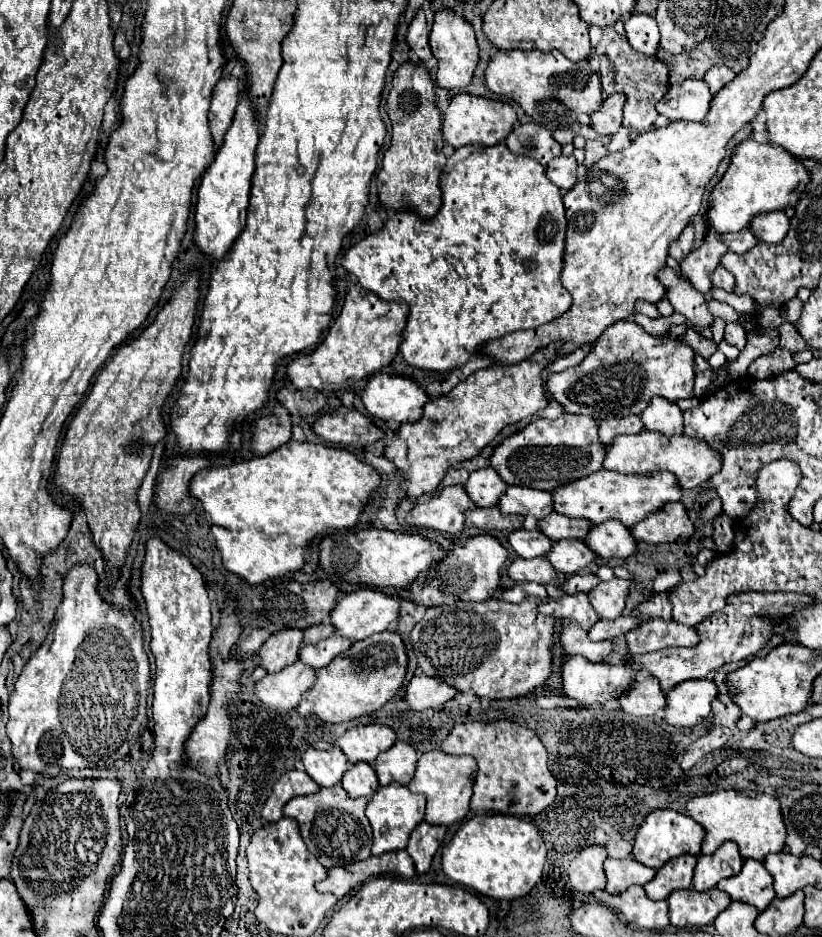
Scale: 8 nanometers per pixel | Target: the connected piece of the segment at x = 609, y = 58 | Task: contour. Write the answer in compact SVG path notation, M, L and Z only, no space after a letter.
M603 27L603 37L595 47L599 61L601 61L601 87L603 93L611 93L611 91L621 91L627 95L627 103L623 107L623 127L631 129L633 135L645 133L649 129L653 129L653 121L657 119L657 111L655 105L657 101L665 95L665 91L669 89L669 75L667 75L667 67L657 59L657 57L645 57L641 53L637 53L629 41L621 35L615 33L613 27Z

